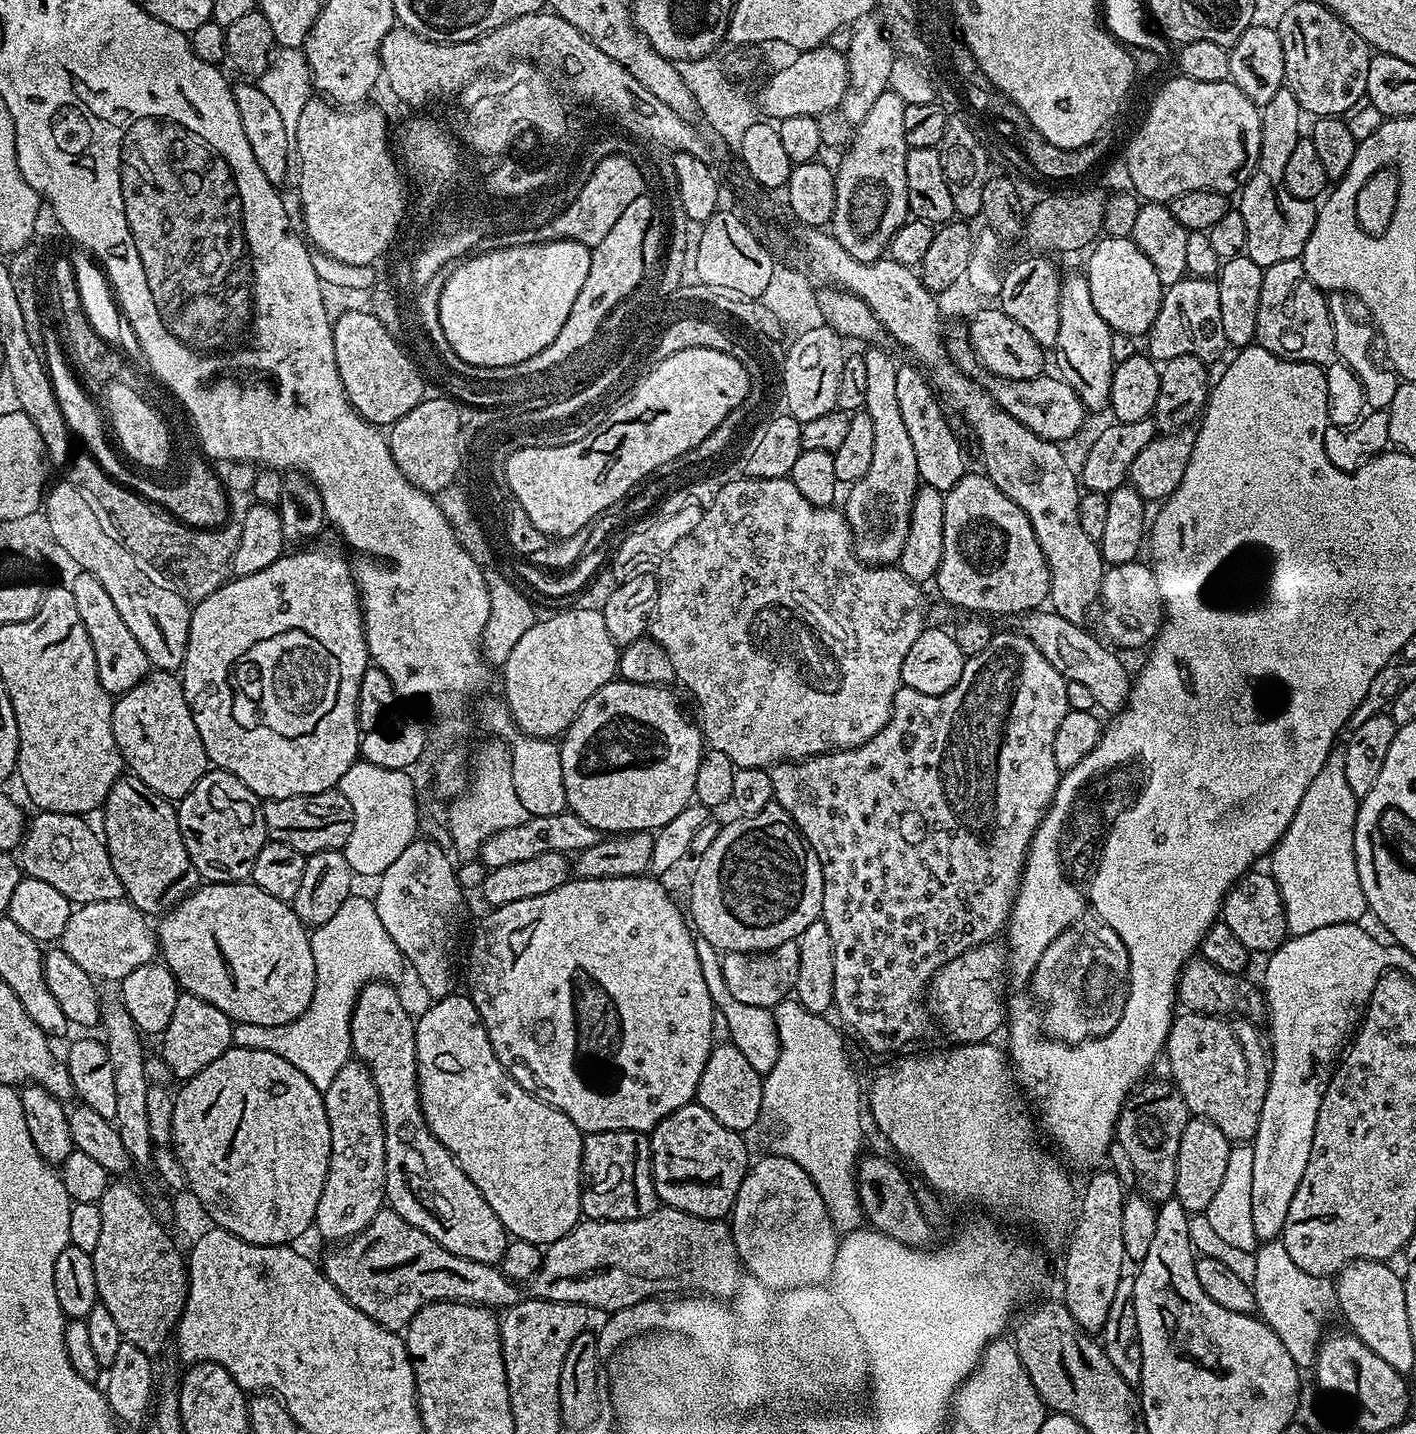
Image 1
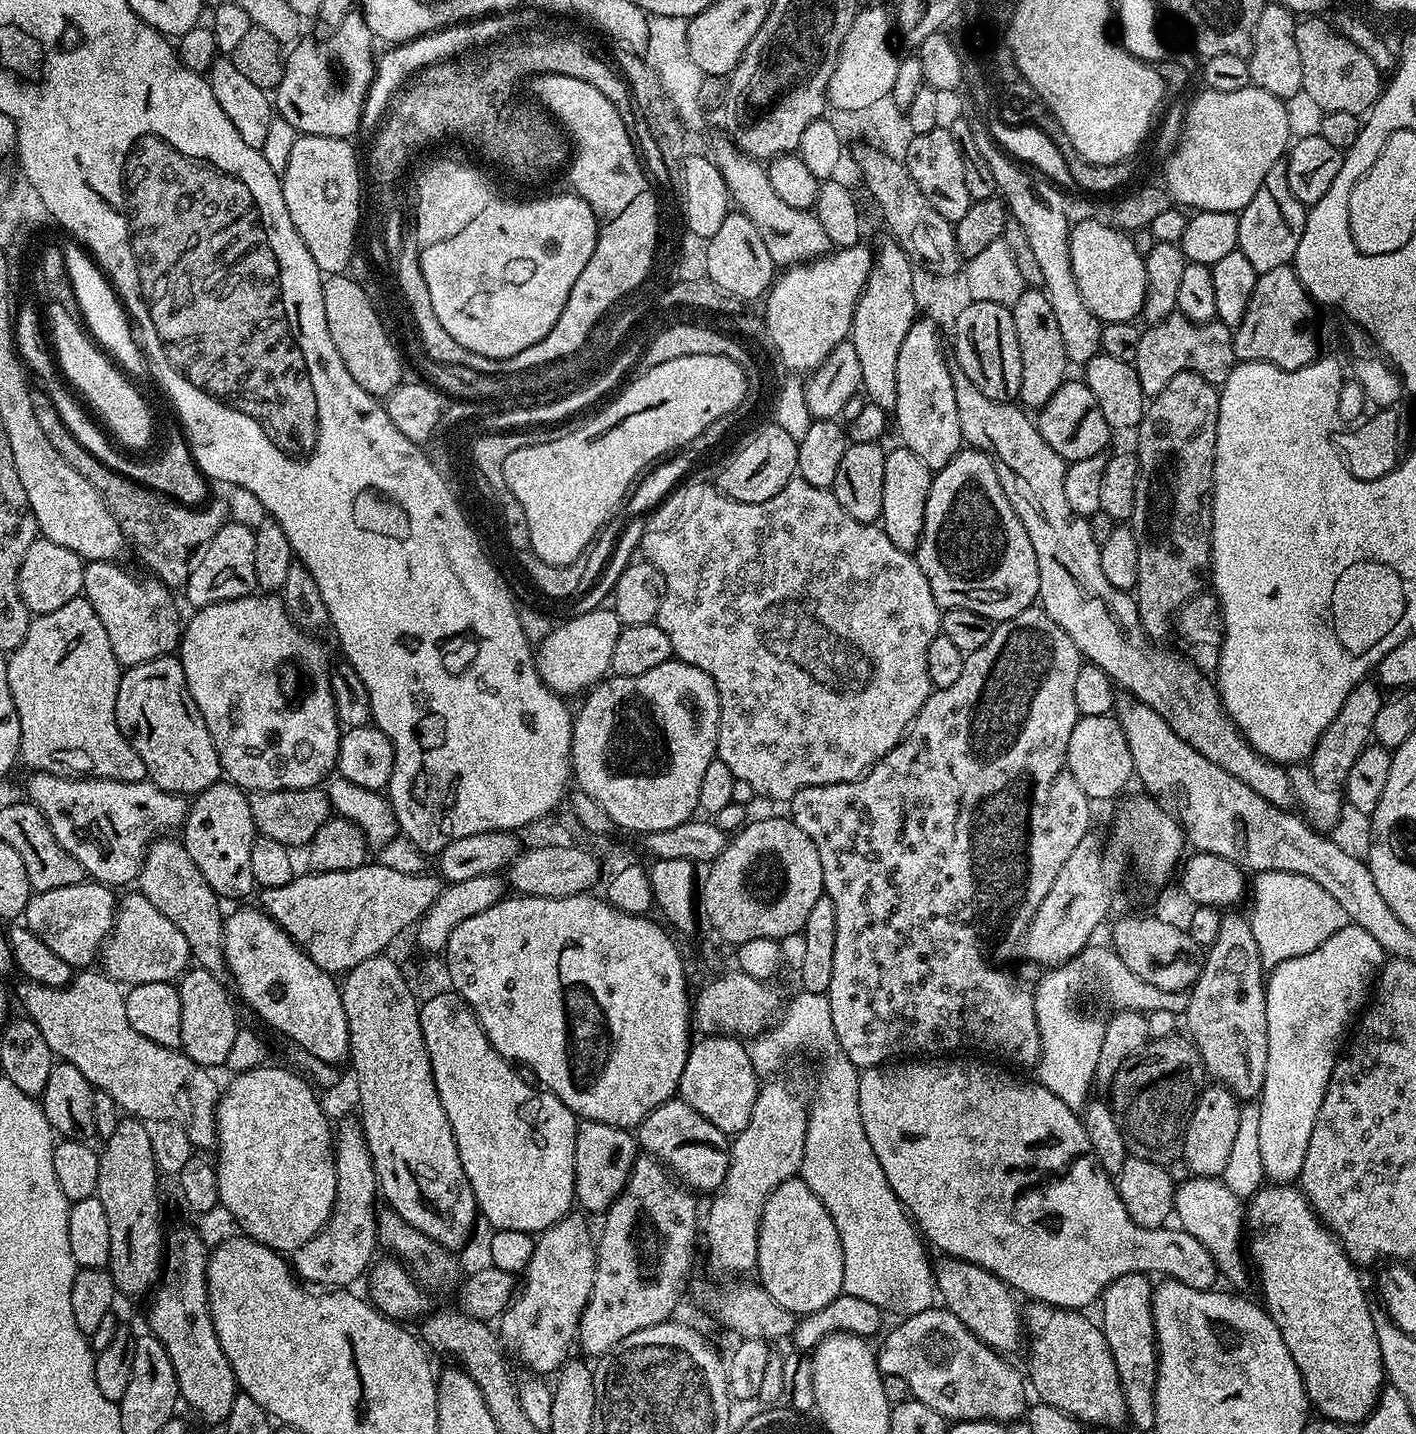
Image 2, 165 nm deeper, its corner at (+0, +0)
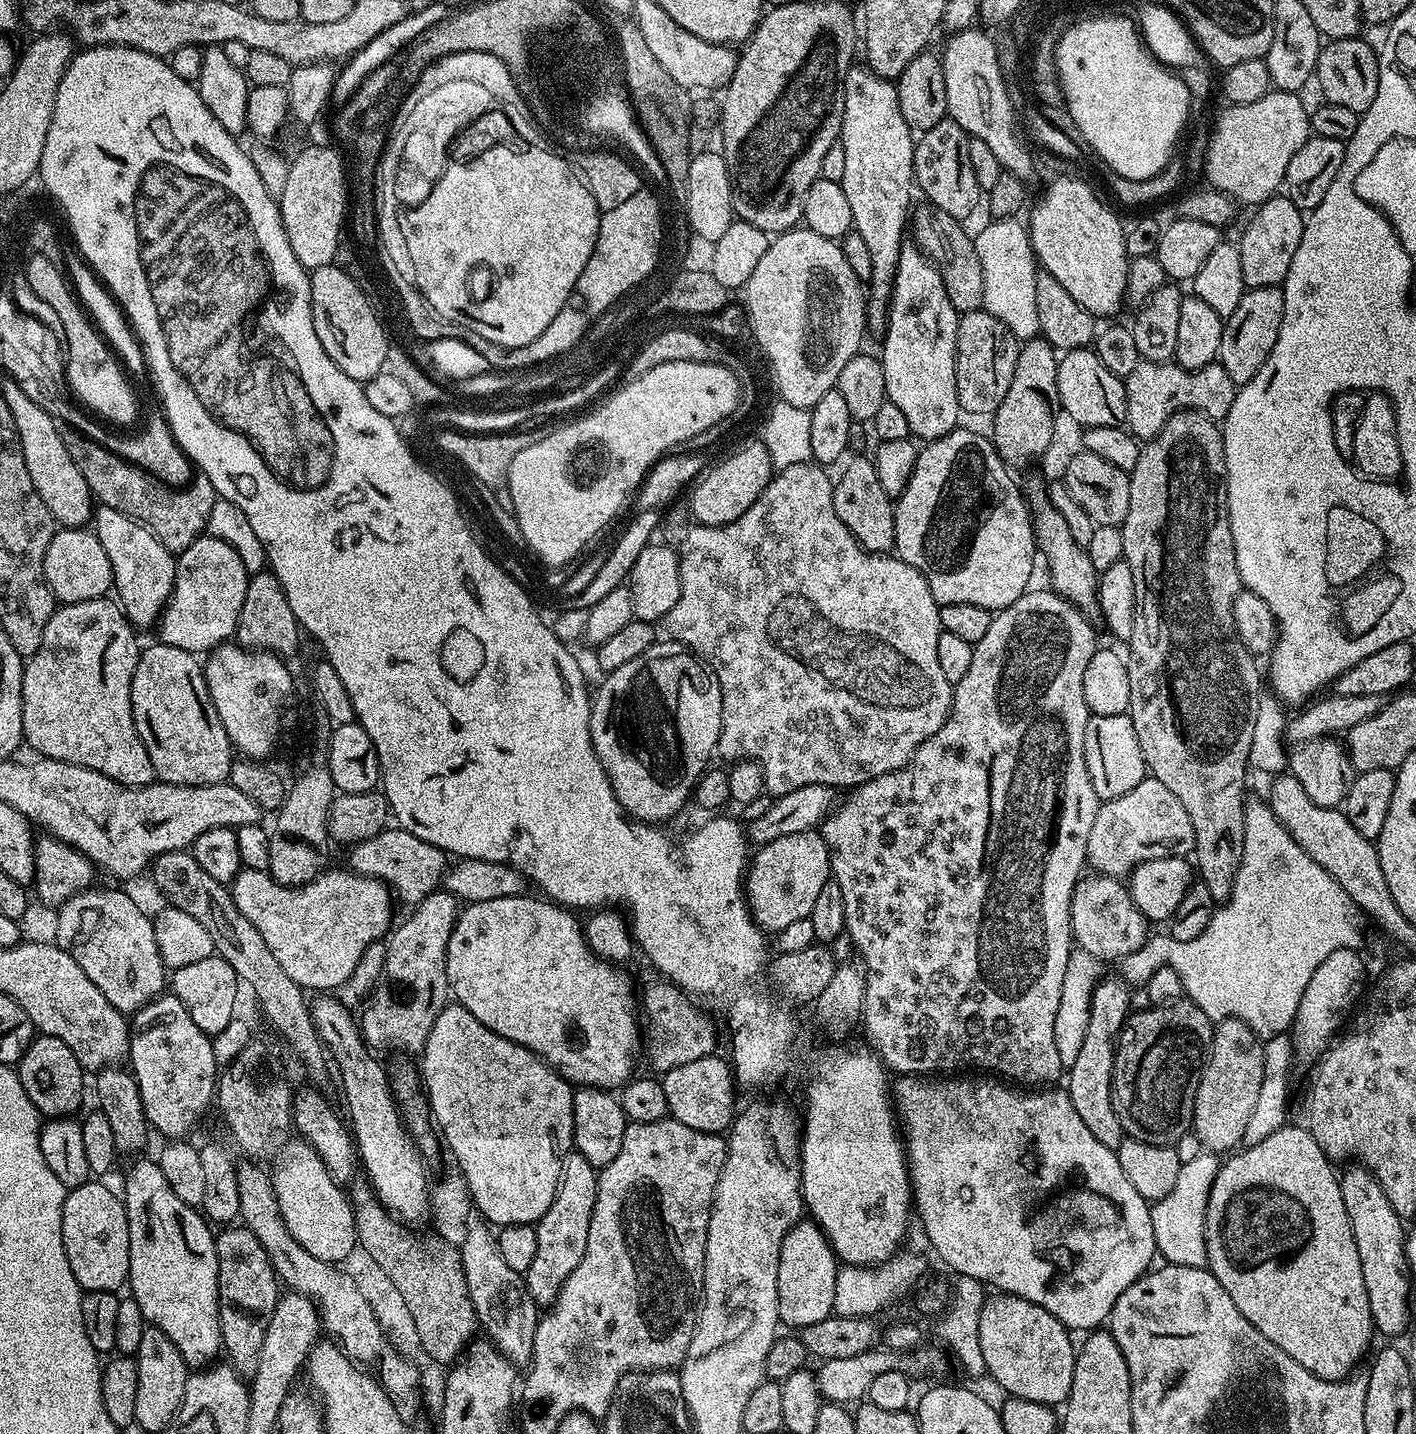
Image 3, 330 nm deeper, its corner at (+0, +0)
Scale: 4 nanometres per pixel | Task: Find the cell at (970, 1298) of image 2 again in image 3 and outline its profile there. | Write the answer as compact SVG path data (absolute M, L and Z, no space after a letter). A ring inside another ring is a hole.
M992 1294L987 1297L978 1319L979 1345L982 1346L983 1357L987 1375L993 1376L1008 1396L1026 1398L1030 1402L1060 1406L1067 1401L1070 1394L1070 1386L1074 1382L1074 1362L1076 1361L1077 1345L1072 1344L1069 1329L1064 1327L1050 1310L1042 1310L1034 1302L1030 1302L1025 1296L1013 1296L1011 1294Z

